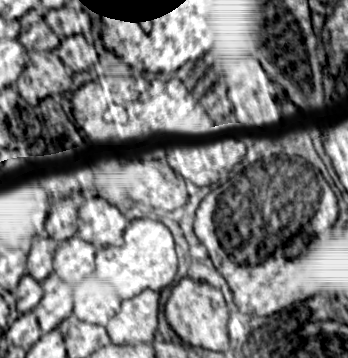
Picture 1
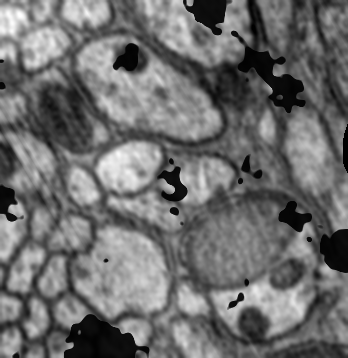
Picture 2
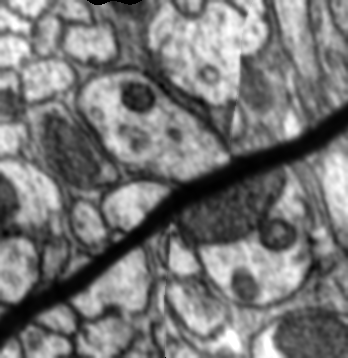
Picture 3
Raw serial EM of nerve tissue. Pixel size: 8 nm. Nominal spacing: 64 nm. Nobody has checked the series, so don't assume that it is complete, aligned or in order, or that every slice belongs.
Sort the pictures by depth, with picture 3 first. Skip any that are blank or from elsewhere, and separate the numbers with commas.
3, 2, 1

